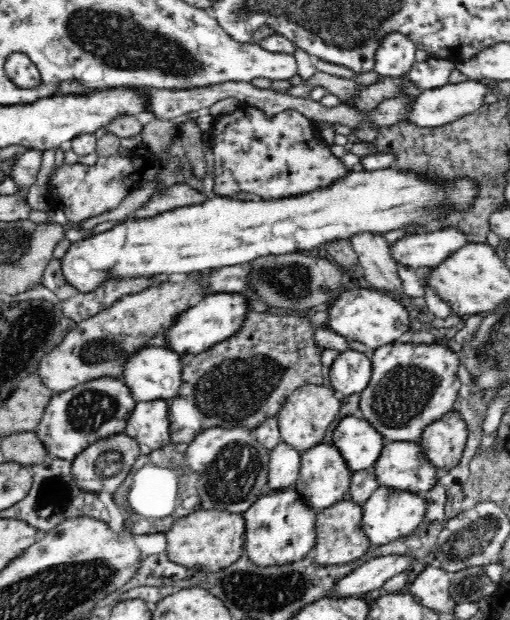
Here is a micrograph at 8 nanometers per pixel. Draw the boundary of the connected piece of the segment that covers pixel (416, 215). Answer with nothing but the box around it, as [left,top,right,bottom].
[60,167,481,294]

